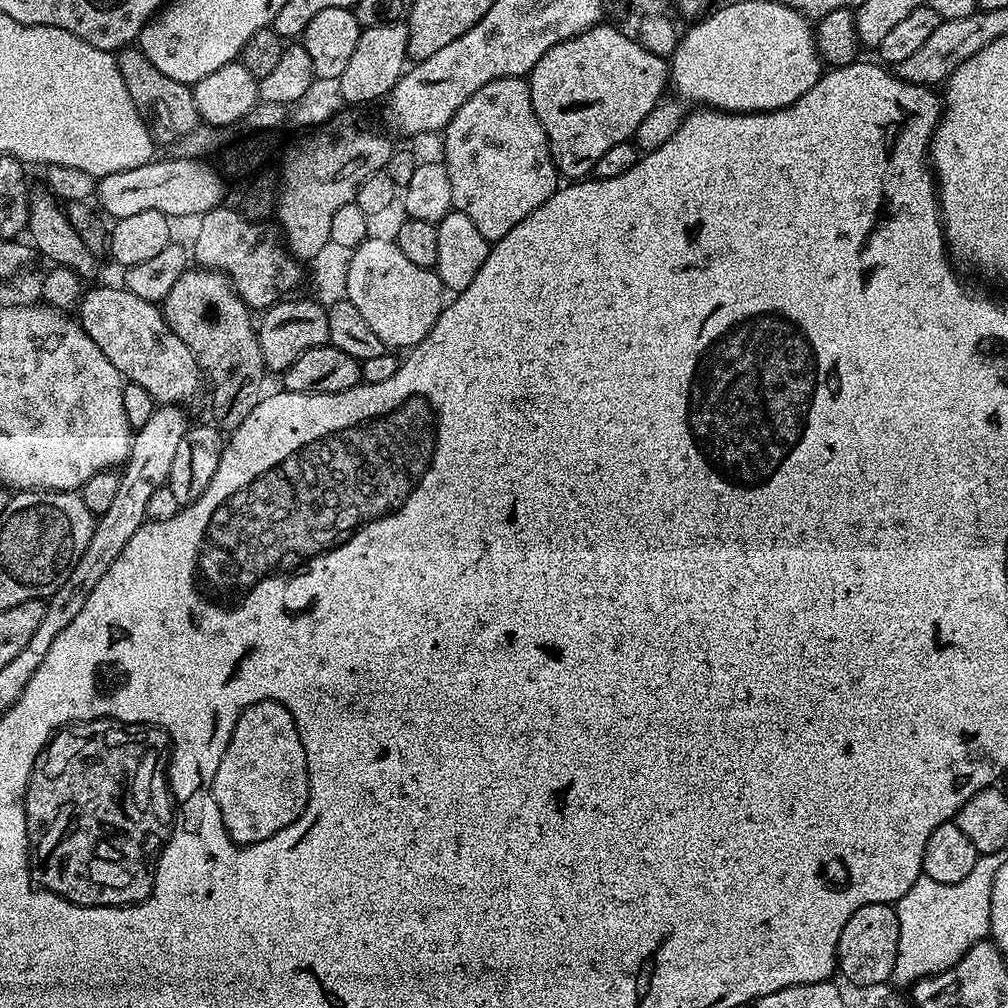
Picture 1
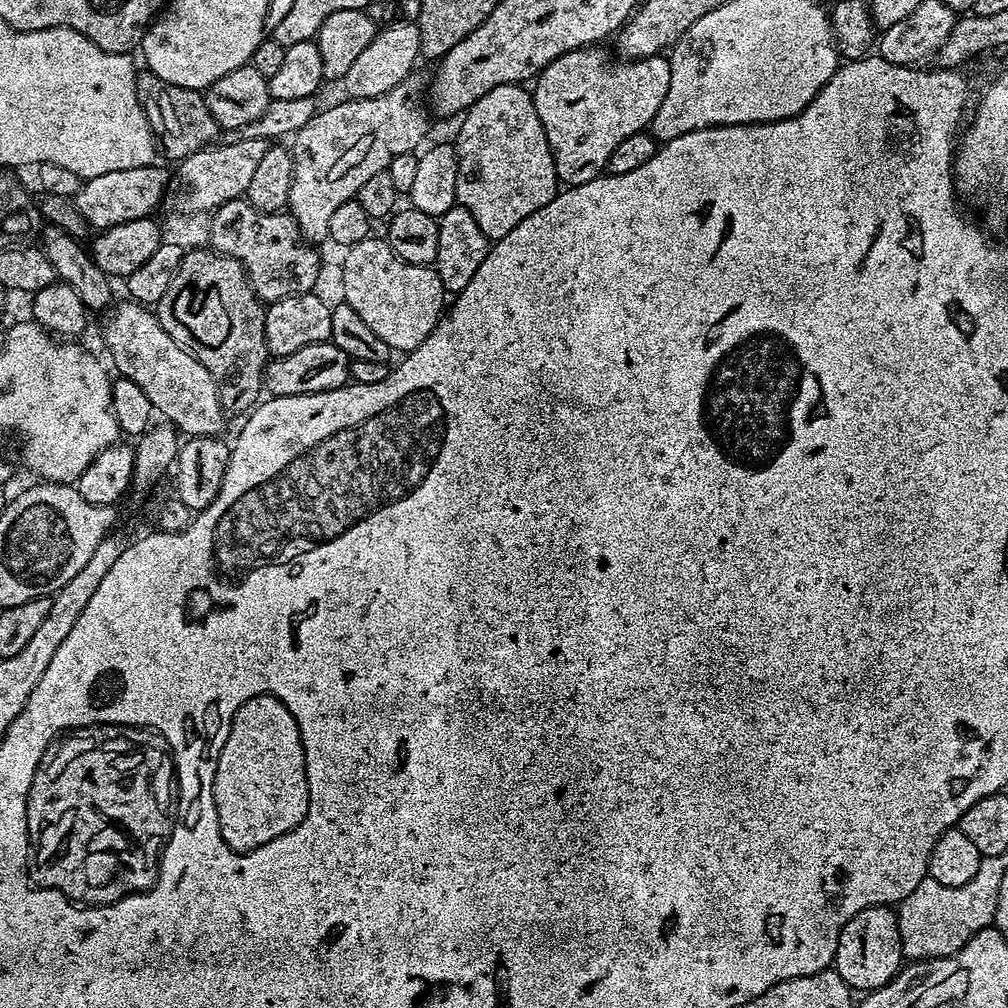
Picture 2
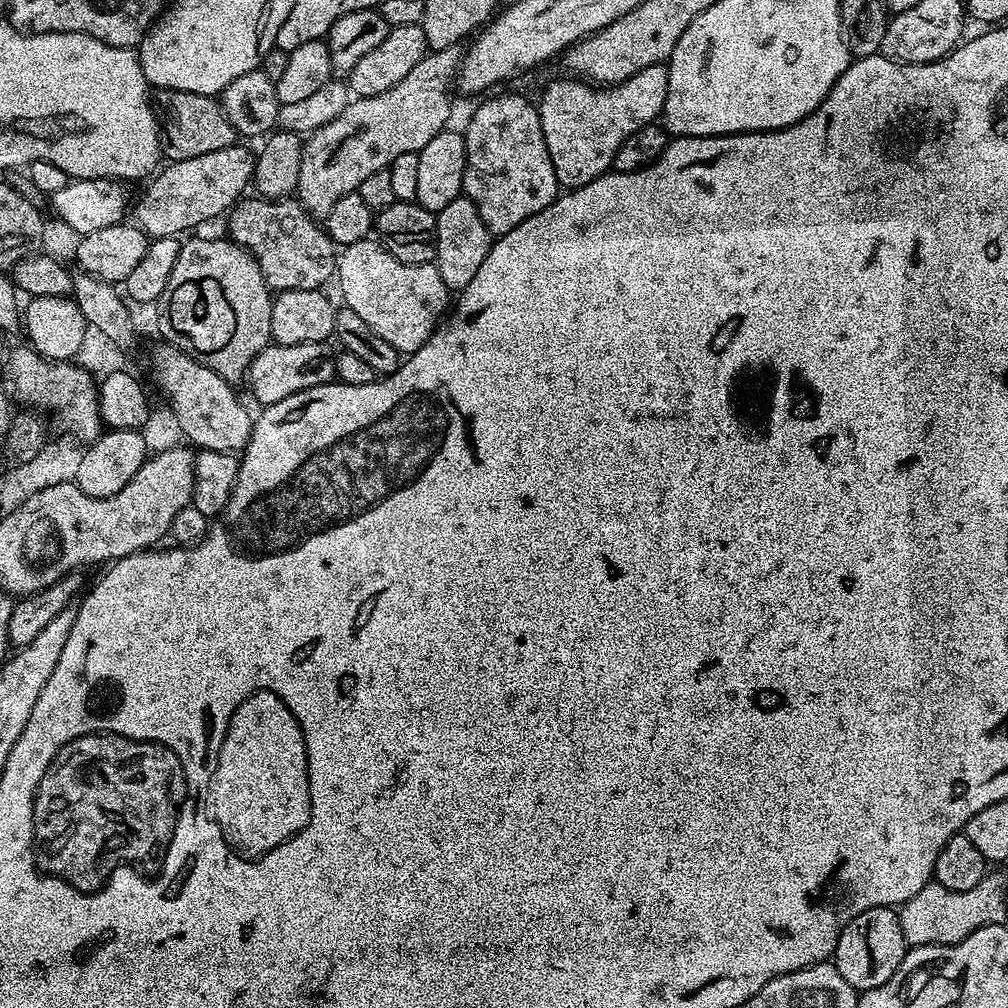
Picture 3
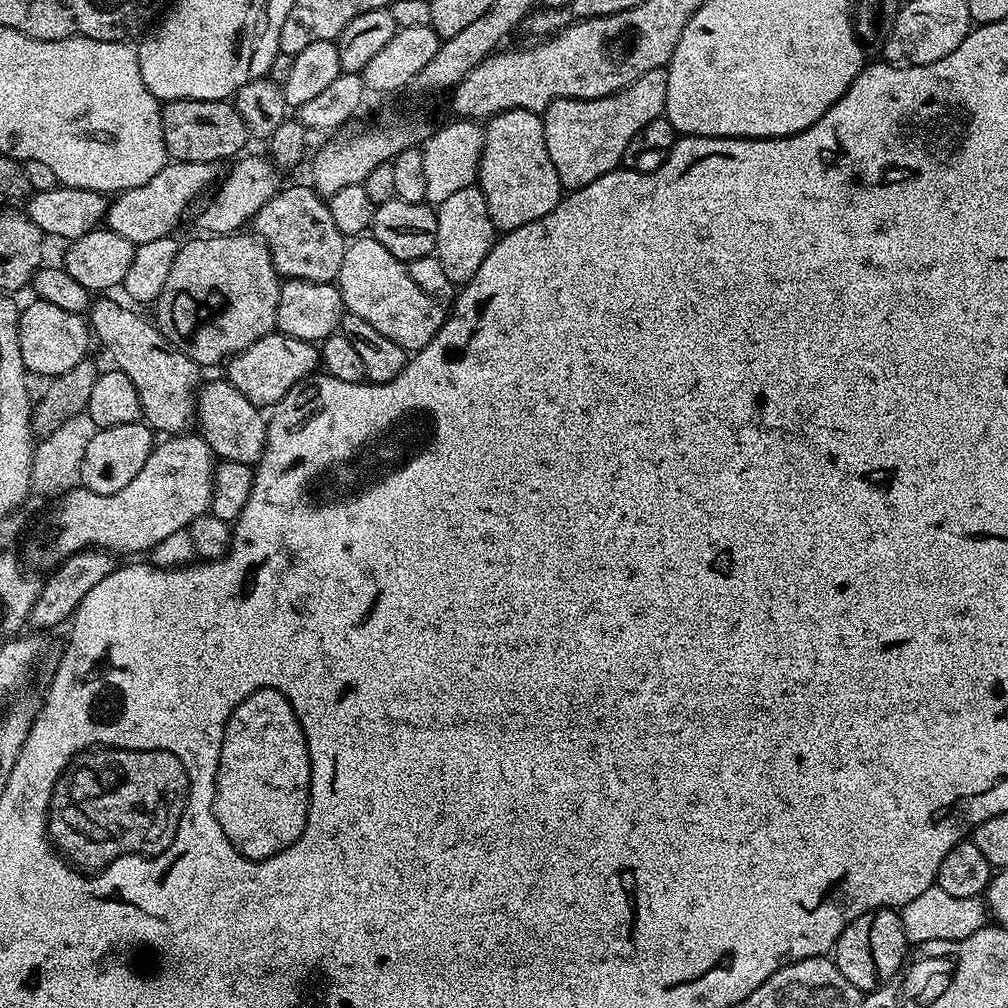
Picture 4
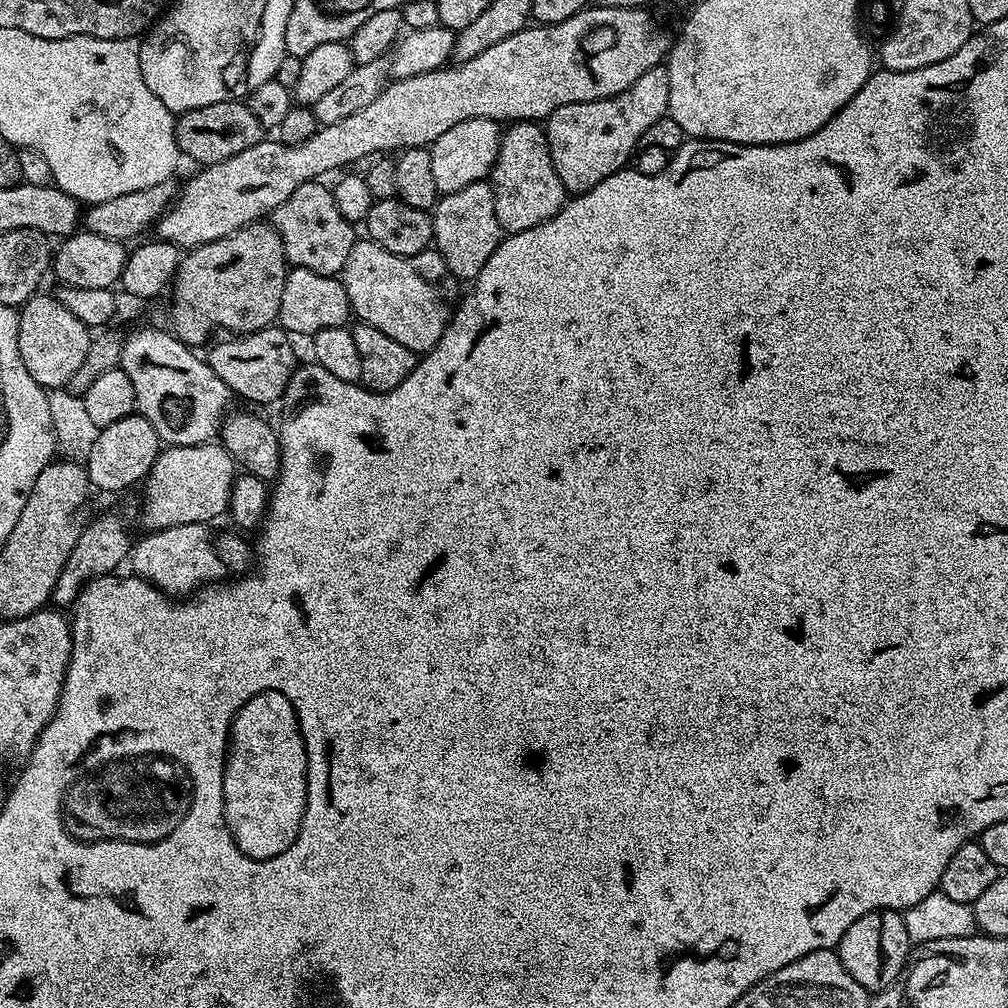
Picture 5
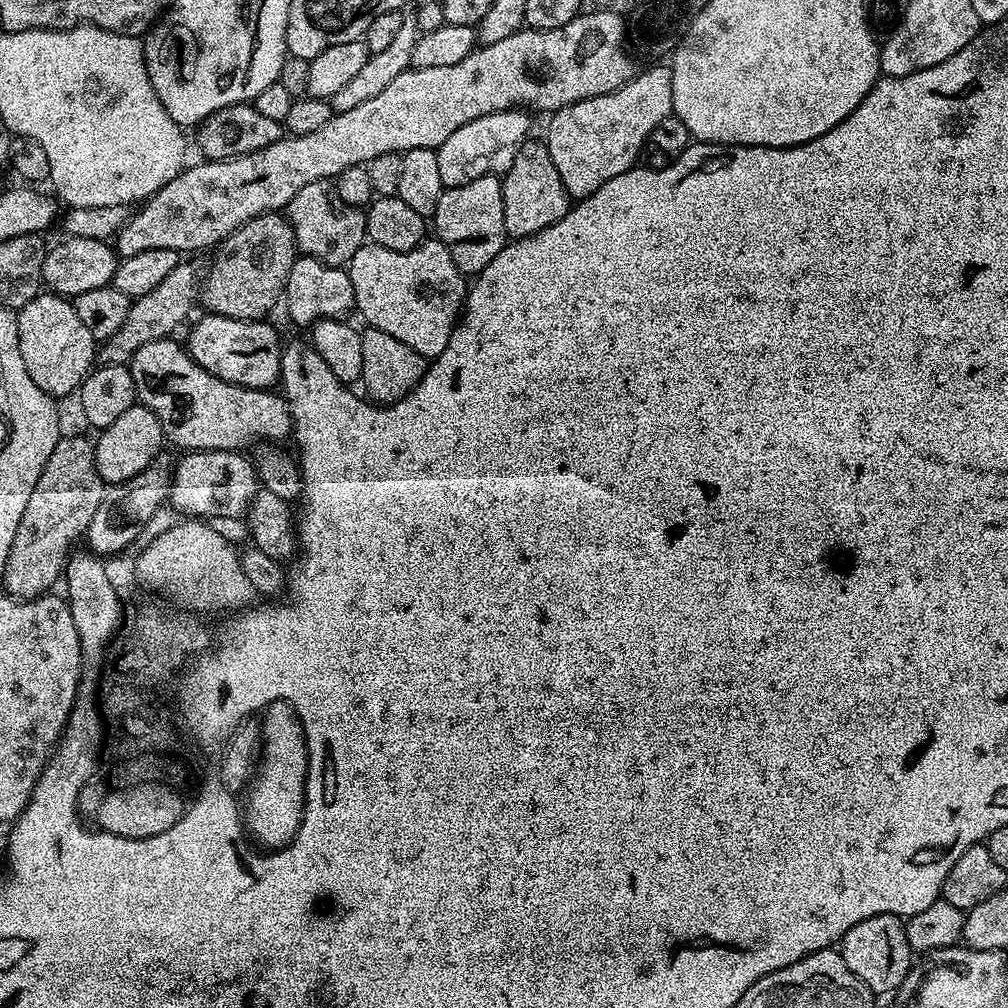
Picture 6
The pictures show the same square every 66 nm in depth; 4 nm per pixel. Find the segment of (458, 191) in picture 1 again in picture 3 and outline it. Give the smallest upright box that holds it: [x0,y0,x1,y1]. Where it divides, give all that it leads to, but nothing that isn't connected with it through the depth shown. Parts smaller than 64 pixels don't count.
[463,92,558,237]

